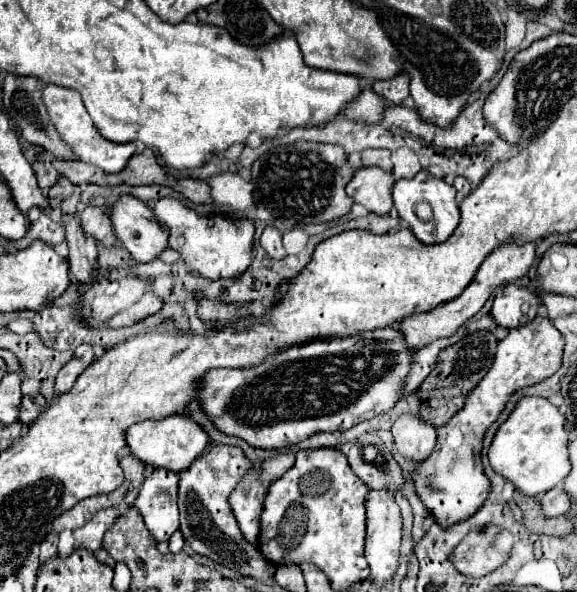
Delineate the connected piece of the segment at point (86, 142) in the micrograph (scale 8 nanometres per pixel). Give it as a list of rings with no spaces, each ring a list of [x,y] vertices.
[[[44,86],[42,98],[44,98],[44,106],[48,110],[48,116],[50,116],[52,124],[56,126],[56,132],[60,134],[60,138],[64,138],[64,142],[68,142],[70,150],[82,162],[92,164],[104,172],[118,172],[120,168],[126,166],[130,156],[136,152],[134,144],[116,144],[116,142],[108,142],[106,138],[100,136],[100,132],[92,124],[90,114],[86,112],[82,98],[76,90],[68,90],[68,88],[60,88],[60,86]]]

